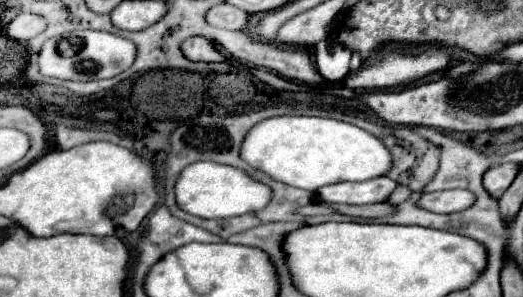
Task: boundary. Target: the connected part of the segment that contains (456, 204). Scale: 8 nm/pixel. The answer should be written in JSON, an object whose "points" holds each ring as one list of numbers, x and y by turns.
{"points":[[449,189,437,193,423,193,419,205,433,213,455,213,471,207,475,203,475,195,467,189]]}

